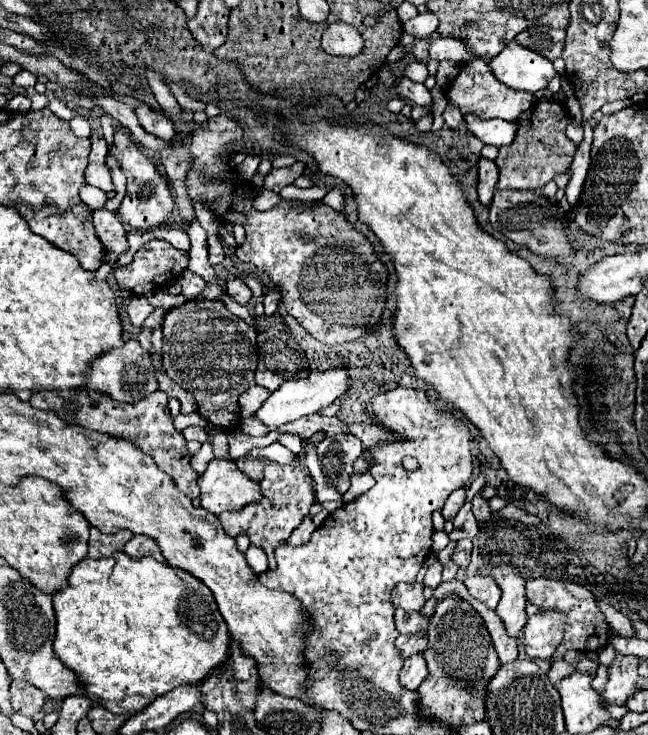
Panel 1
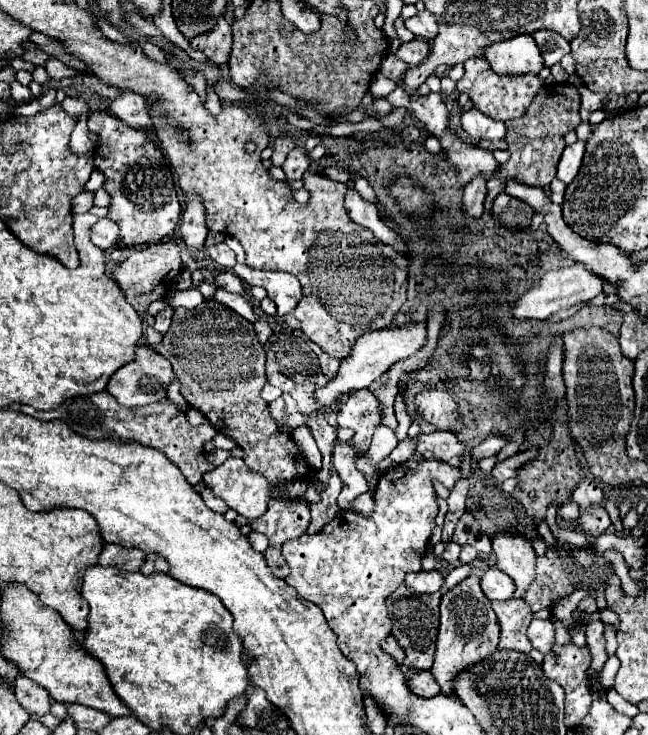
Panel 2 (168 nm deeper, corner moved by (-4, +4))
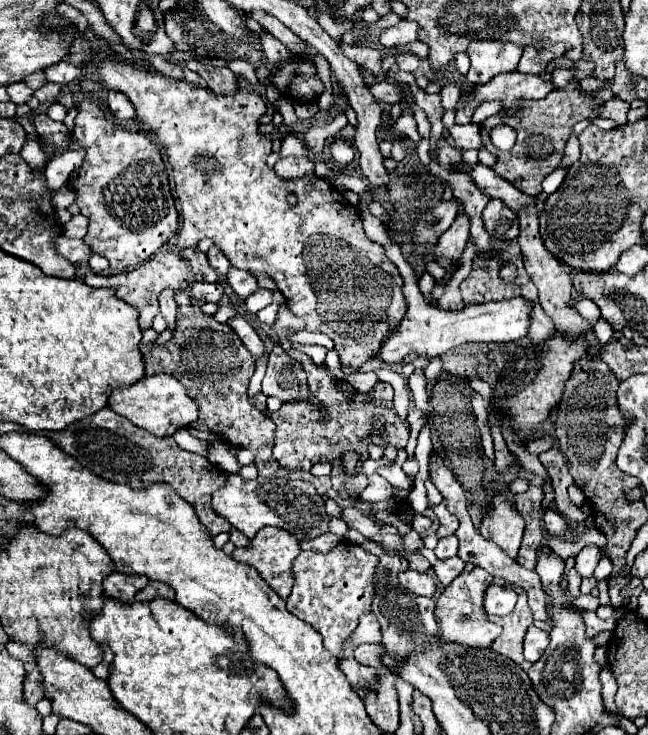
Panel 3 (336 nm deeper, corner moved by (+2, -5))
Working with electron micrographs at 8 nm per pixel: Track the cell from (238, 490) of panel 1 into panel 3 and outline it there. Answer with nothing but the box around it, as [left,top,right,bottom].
[212,474,330,540]

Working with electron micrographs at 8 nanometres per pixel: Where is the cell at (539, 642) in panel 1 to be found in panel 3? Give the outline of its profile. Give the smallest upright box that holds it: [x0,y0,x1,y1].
[524,626,548,662]

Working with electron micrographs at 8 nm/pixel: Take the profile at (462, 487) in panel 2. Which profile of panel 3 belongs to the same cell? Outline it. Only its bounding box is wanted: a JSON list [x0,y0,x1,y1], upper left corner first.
[434,500,458,538]

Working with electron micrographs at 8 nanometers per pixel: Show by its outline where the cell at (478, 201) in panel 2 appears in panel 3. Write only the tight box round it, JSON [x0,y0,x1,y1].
[434,212,470,264]

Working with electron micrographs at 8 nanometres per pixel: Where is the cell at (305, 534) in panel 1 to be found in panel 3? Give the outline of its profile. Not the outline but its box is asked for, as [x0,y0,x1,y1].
[262,344,310,402]

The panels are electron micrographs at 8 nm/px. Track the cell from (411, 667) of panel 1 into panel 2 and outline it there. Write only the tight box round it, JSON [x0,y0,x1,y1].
[412,671,440,699]

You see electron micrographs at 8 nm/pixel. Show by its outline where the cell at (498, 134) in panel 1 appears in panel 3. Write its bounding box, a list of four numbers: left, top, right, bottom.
[450,124,482,150]

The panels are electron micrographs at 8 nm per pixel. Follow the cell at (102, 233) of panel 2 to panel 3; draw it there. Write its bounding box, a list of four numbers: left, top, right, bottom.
[56,236,92,264]

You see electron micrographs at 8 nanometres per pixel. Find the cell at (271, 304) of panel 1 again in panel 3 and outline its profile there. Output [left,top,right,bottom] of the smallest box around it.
[226,268,256,298]

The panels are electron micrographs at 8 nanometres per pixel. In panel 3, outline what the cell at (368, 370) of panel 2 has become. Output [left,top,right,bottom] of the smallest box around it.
[358,194,532,364]

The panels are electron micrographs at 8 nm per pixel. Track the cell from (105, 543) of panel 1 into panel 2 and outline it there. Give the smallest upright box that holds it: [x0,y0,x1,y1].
[100,545,146,571]

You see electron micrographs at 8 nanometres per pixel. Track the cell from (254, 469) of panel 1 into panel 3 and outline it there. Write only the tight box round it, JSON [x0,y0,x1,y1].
[140,322,332,496]

